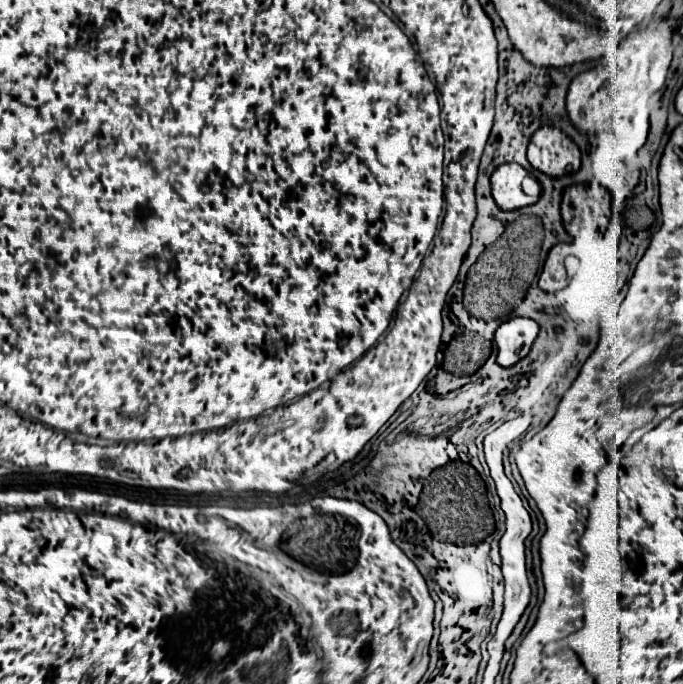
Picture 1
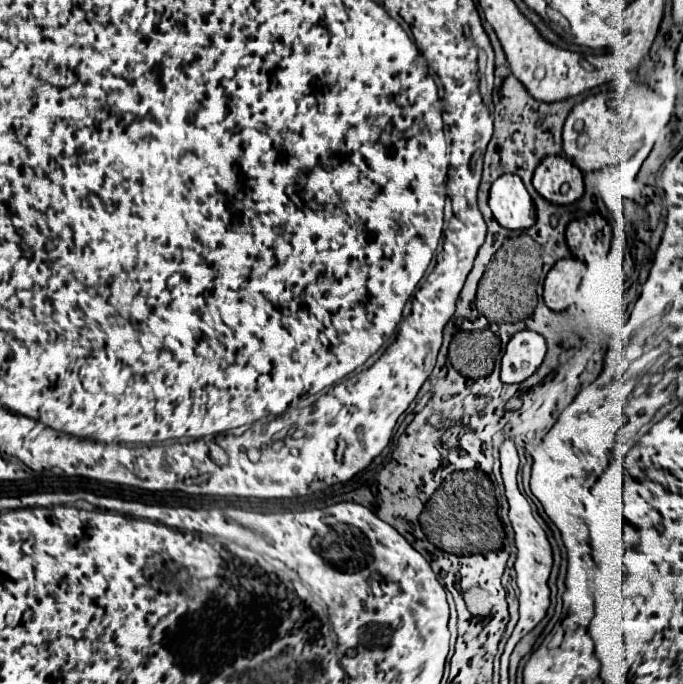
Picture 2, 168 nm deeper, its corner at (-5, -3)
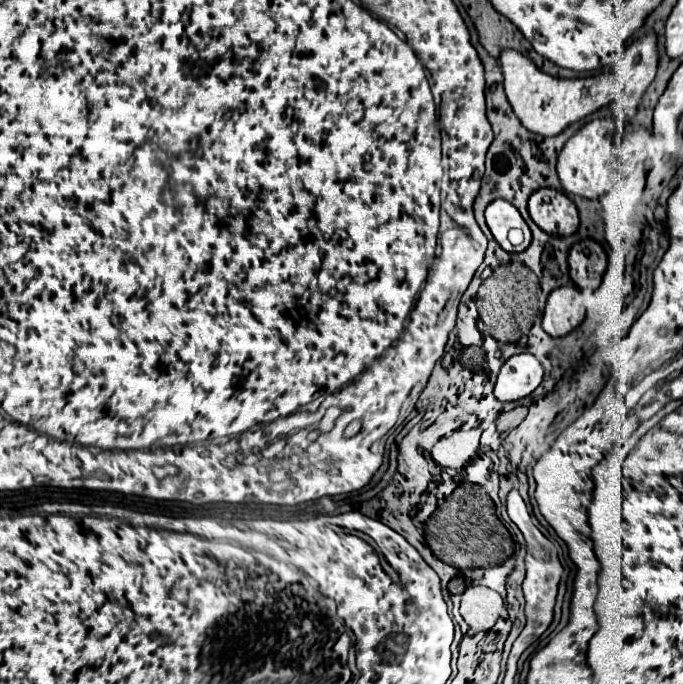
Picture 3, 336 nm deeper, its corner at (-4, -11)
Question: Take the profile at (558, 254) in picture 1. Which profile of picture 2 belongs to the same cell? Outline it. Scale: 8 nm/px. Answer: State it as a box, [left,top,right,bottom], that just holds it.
[543,257,583,311]

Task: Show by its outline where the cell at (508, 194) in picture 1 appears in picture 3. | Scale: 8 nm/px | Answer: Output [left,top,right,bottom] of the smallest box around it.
[486,199,532,253]

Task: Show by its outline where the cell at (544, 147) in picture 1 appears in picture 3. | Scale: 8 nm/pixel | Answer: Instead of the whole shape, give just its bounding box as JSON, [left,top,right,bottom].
[528,191,578,237]

